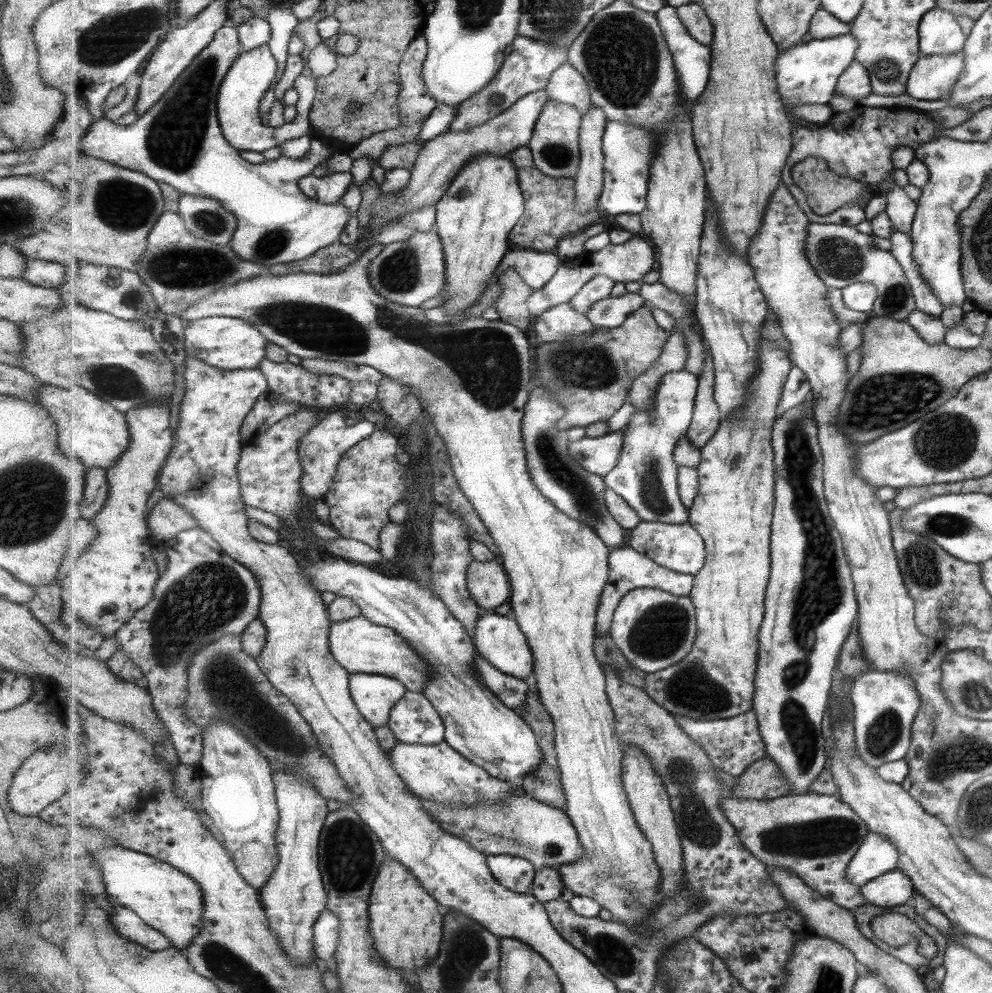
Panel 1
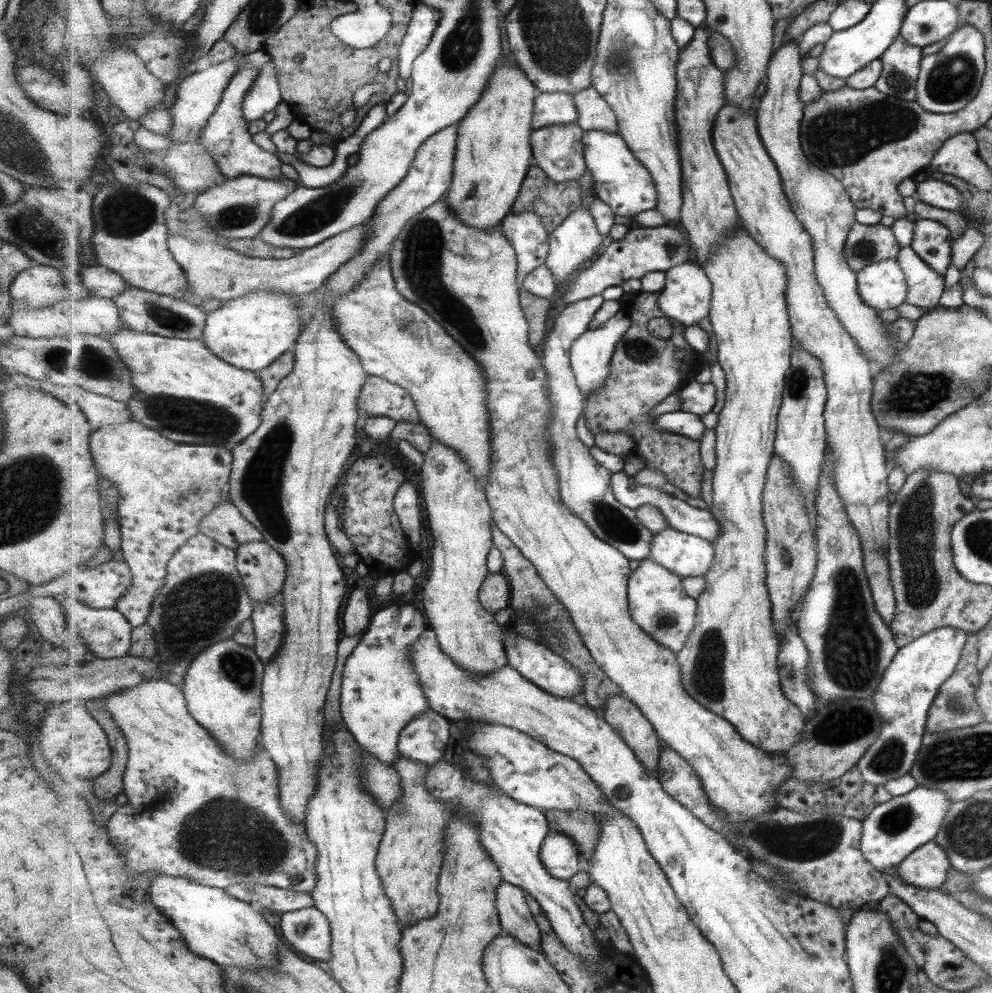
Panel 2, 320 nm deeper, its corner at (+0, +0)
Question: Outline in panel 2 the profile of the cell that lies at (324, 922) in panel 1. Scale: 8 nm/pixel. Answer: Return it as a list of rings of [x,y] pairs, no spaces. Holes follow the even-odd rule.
[[[316,906],[281,915],[283,936],[301,953],[329,962],[333,956],[332,926]]]

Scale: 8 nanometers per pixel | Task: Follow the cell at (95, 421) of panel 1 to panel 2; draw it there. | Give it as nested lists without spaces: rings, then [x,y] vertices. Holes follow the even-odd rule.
[[[135,420],[95,430],[92,434],[91,450],[98,473],[117,484],[120,490],[118,512],[122,532],[121,551],[124,553],[125,562],[131,567],[133,584],[118,600],[116,610],[136,629],[149,621],[155,599],[167,585],[167,567],[171,559],[190,538],[200,533],[202,520],[222,502],[230,500],[234,454],[228,448],[220,446],[175,442]]]

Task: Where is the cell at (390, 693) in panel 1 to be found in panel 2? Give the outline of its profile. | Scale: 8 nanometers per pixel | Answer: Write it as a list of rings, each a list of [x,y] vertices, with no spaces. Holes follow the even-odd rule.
[[[411,604],[377,611],[344,670],[341,696],[344,724],[362,748],[385,764],[395,766],[403,729],[431,709],[420,676],[409,660],[412,646],[428,628],[425,613]]]

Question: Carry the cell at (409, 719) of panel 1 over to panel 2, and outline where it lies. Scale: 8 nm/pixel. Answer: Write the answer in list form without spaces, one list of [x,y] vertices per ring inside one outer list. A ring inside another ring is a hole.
[[[430,709],[403,729],[399,750],[405,758],[433,765],[445,756],[449,740],[449,719]]]

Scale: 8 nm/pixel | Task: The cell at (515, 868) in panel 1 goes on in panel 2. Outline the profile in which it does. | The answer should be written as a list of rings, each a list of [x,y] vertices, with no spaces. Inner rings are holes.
[[[505,879],[498,890],[498,909],[506,934],[543,953],[542,930],[527,904],[527,892]]]

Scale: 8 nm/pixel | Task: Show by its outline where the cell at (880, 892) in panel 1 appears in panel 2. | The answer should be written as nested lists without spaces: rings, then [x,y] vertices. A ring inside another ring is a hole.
[[[935,841],[918,846],[896,868],[900,879],[924,889],[938,889],[954,872],[946,852]]]

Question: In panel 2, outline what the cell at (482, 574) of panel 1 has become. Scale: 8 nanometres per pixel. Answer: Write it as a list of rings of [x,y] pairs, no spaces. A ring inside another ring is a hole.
[[[490,573],[479,593],[482,606],[493,615],[499,610],[506,609],[509,600],[512,600],[512,588],[504,573]]]

